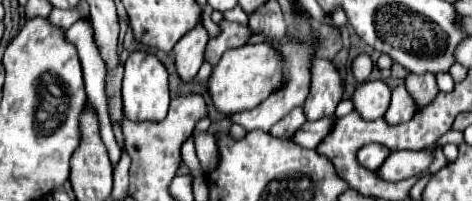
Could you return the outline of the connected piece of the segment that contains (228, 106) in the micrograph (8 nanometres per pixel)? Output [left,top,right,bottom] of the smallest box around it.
[207,43,283,117]

